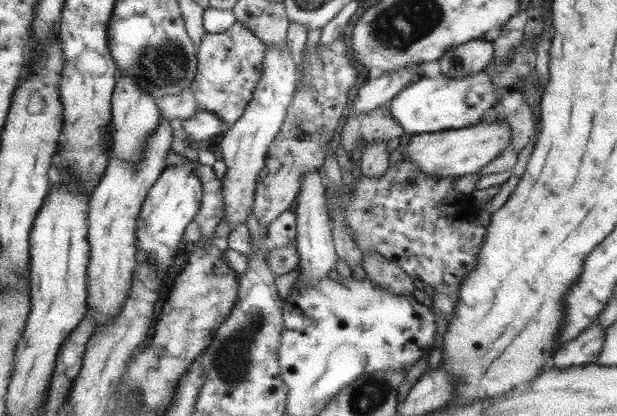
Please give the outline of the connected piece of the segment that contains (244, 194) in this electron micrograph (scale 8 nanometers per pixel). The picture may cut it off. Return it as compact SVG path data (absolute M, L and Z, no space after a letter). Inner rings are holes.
M266 46L264 58L262 58L262 77L252 92L252 98L244 106L242 116L222 134L219 149L221 160L226 165L226 172L221 180L224 202L223 218L226 219L226 225L230 231L245 224L251 212L256 178L264 166L268 144L278 132L284 120L286 108L295 94L296 61L296 56L290 53L288 46L282 46L282 48Z

